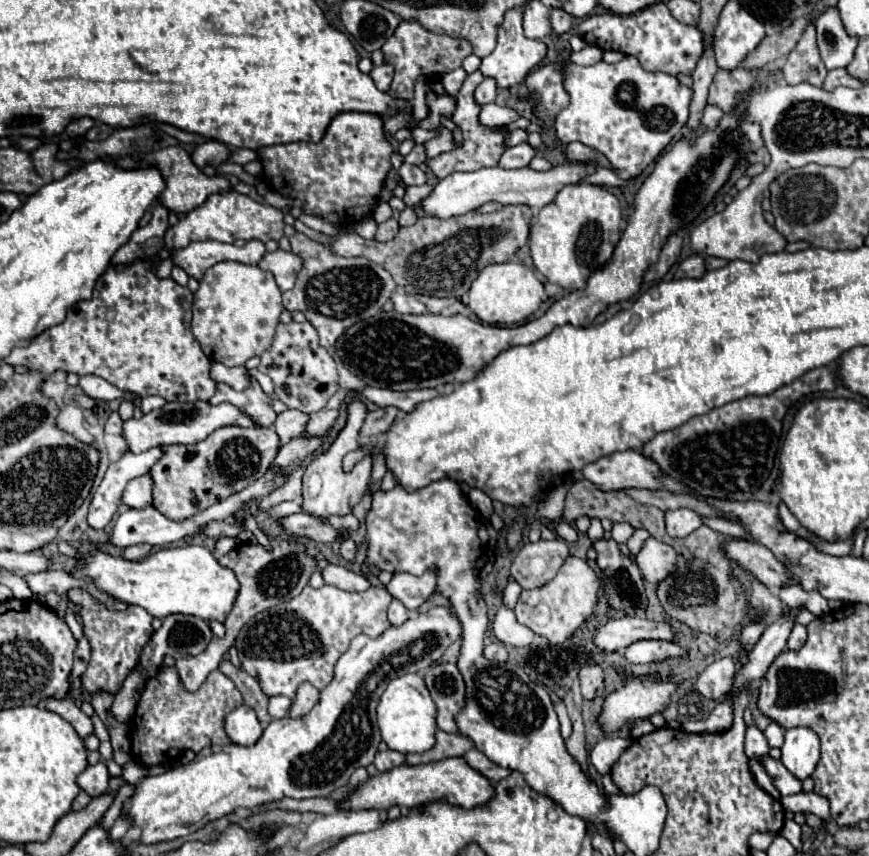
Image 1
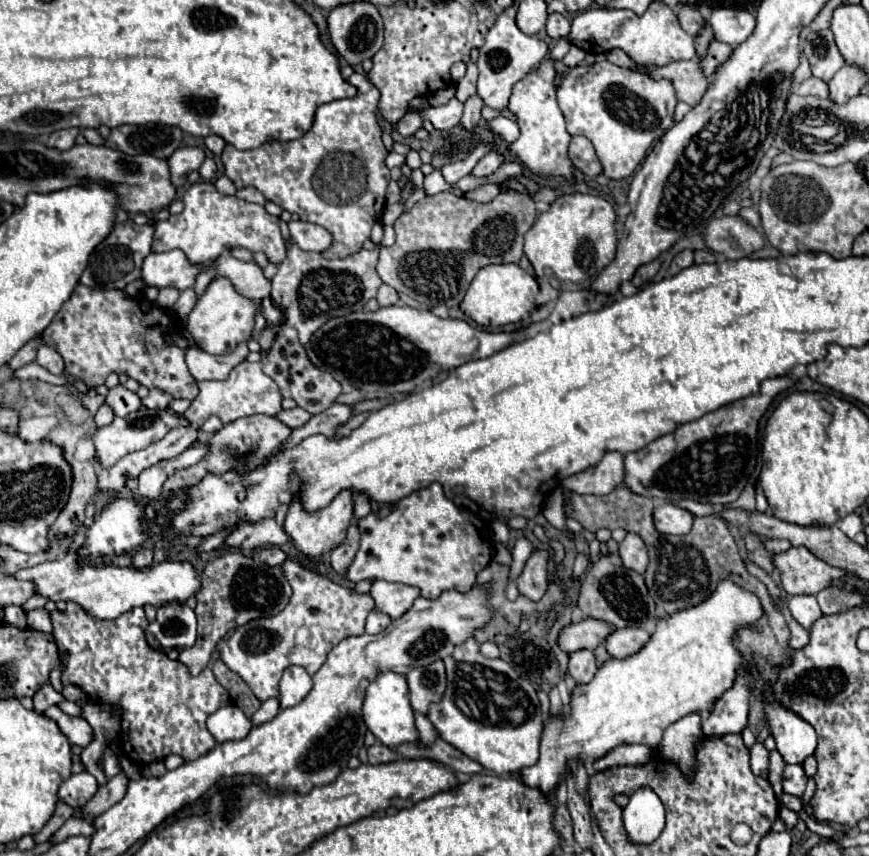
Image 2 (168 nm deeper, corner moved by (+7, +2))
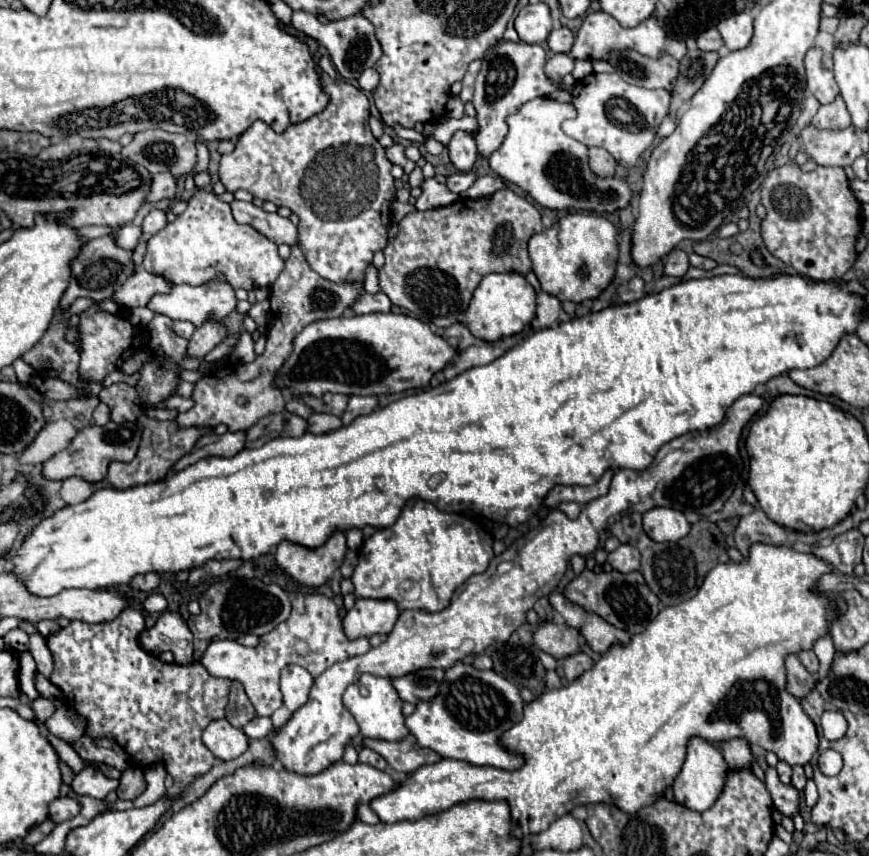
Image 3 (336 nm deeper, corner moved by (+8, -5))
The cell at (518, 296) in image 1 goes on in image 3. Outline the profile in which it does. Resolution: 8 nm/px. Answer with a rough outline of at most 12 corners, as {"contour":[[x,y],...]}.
{"contour":[[490,273],[466,325],[484,341],[520,333],[536,315],[520,273]]}

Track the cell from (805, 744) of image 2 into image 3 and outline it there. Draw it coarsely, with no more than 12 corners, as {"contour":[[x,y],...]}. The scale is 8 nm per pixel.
{"contour":[[756,543],[384,823],[506,799],[526,837],[634,813],[692,735],[806,765],[784,659],[828,633],[830,565]]}

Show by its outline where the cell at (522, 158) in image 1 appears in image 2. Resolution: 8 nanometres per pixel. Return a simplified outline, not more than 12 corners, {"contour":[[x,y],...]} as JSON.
{"contour":[[489,152],[471,170],[473,176],[489,176],[501,164],[503,156]]}

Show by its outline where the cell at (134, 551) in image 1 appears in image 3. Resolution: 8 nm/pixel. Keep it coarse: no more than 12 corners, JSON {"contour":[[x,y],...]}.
{"contour":[[158,573],[136,575],[134,589],[152,591],[158,585]]}

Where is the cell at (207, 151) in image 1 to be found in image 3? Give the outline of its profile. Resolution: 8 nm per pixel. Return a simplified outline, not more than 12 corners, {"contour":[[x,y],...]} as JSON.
{"contour":[[172,173],[152,177],[146,201],[174,199],[178,179]]}

